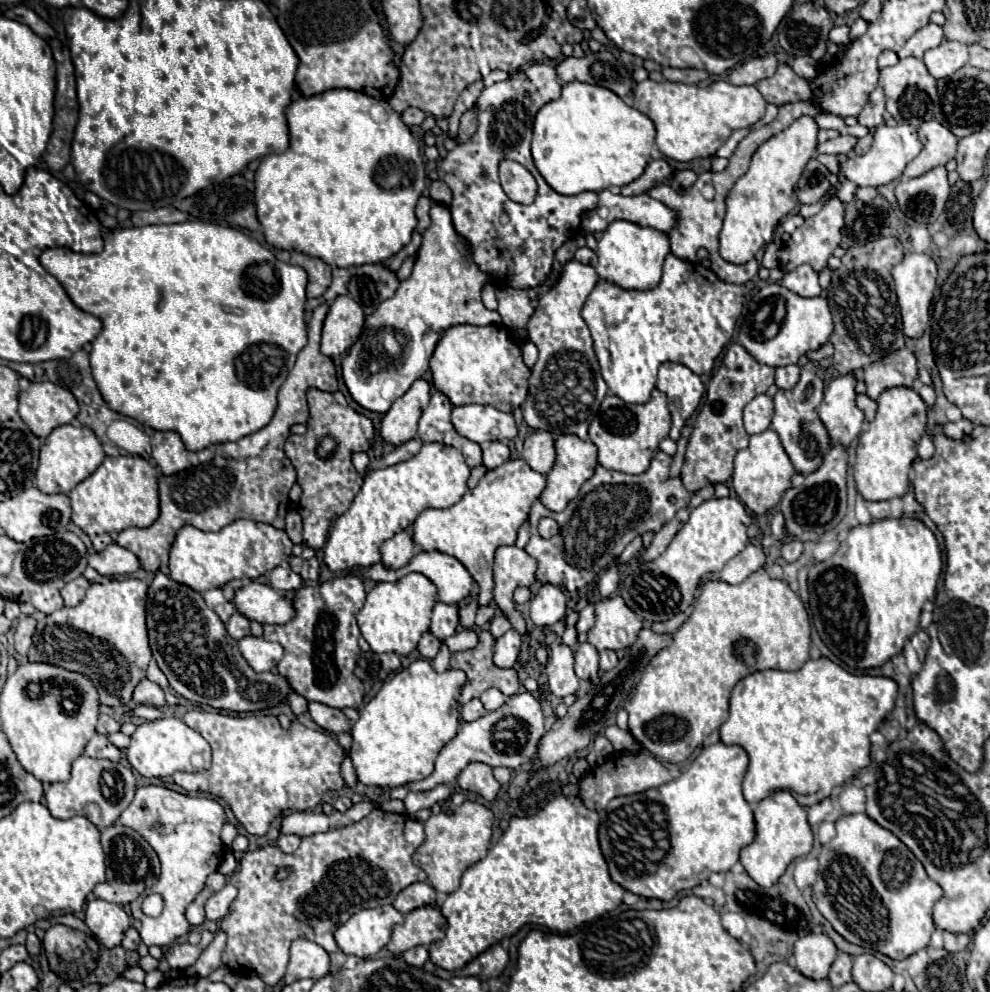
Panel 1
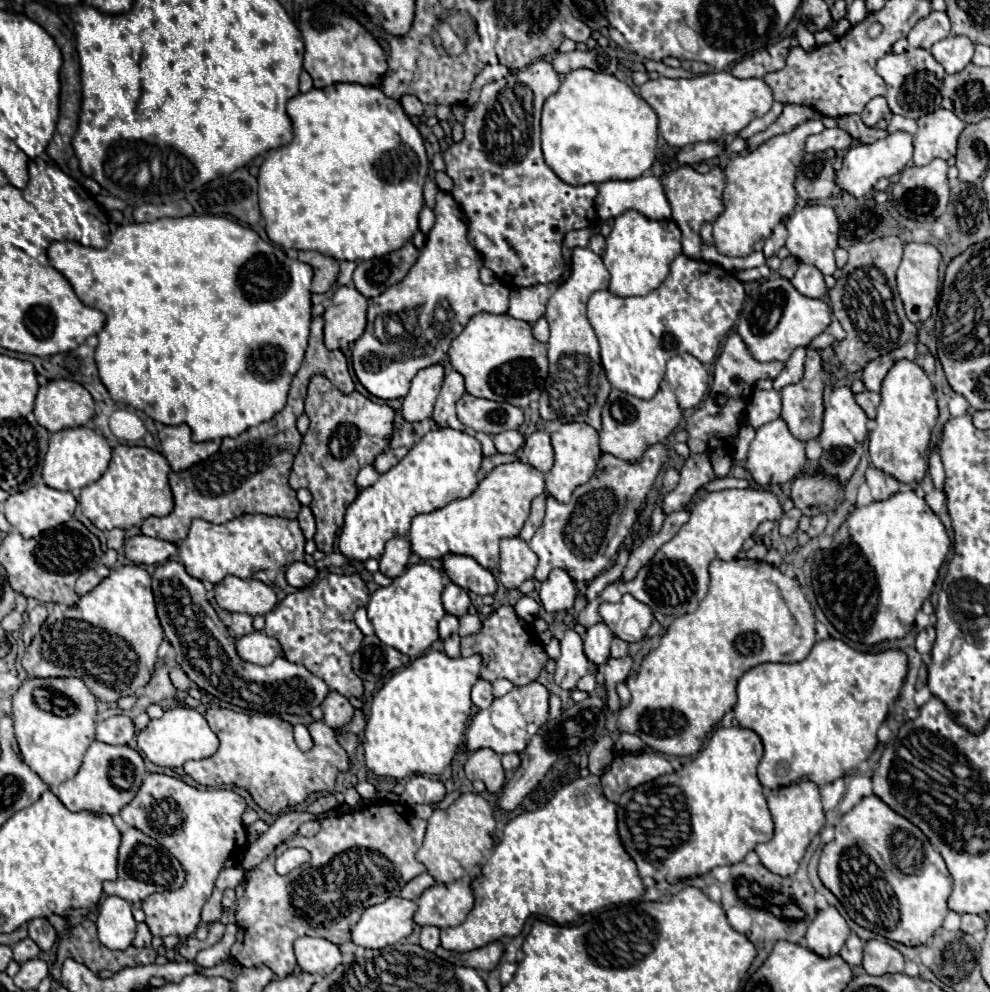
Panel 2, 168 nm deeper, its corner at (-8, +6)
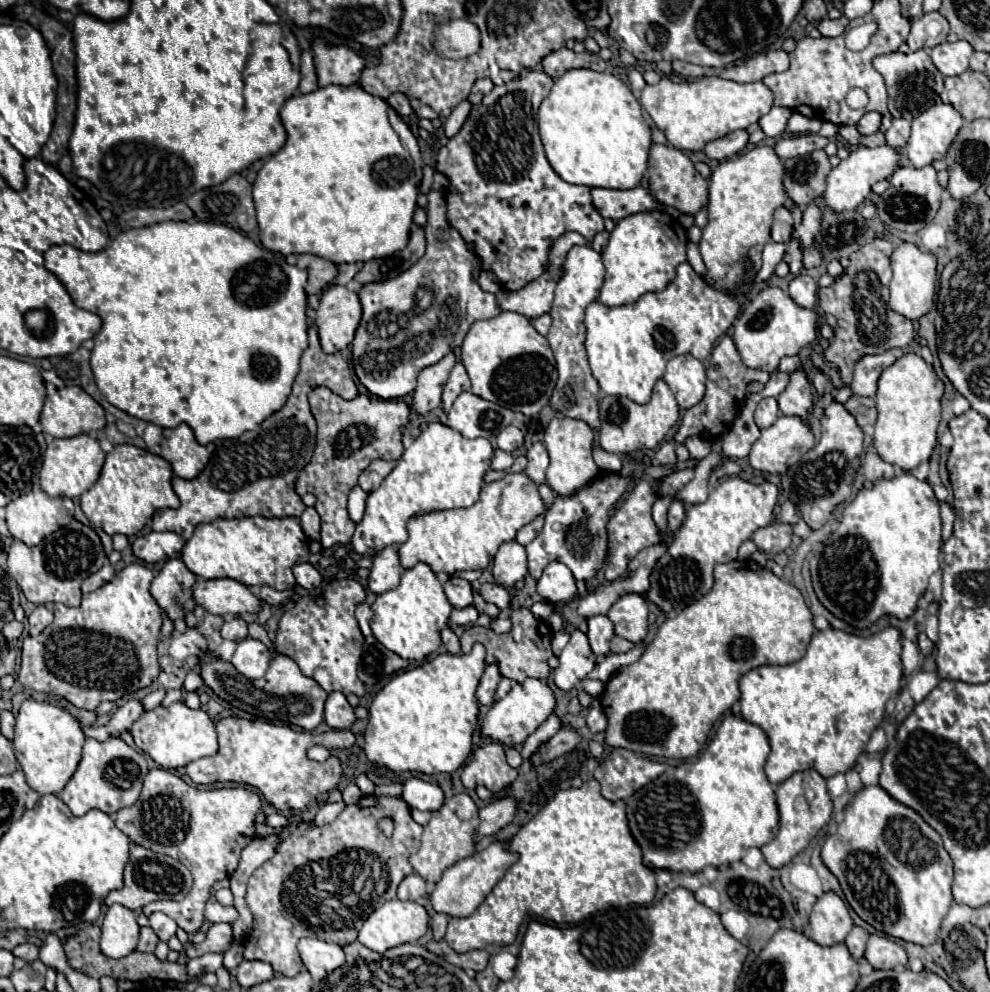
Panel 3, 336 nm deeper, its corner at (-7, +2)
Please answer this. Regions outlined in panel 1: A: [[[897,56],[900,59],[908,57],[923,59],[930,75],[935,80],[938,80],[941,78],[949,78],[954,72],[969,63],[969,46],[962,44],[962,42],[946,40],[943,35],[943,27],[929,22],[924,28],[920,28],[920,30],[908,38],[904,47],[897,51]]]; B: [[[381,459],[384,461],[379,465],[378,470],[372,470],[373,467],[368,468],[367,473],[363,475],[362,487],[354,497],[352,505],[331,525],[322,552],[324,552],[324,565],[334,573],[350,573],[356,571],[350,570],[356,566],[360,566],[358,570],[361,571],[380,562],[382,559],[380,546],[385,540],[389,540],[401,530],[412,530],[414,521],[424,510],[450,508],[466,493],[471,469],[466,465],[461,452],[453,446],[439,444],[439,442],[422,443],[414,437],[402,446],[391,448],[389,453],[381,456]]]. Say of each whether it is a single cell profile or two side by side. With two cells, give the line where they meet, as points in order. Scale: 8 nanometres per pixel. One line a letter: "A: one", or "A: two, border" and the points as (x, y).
A: two, border (945, 39), (928, 49), (923, 54), (923, 58)
B: two, border (423, 443), (421, 448), (412, 457), (392, 465), (381, 465)

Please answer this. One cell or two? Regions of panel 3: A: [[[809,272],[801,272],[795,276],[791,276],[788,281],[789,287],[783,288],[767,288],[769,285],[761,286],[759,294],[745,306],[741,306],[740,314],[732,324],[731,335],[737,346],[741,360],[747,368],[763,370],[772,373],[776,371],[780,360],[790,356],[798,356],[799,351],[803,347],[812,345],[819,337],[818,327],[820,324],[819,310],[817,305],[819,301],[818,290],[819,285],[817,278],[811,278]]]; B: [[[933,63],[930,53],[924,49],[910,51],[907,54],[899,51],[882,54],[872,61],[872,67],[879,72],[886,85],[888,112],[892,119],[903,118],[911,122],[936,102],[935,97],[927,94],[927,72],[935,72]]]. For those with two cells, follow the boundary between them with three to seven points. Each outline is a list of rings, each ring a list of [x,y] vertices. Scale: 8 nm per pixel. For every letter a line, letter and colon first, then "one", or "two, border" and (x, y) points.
A: two, border (786, 289), (788, 295), (799, 305), (816, 309)
B: one

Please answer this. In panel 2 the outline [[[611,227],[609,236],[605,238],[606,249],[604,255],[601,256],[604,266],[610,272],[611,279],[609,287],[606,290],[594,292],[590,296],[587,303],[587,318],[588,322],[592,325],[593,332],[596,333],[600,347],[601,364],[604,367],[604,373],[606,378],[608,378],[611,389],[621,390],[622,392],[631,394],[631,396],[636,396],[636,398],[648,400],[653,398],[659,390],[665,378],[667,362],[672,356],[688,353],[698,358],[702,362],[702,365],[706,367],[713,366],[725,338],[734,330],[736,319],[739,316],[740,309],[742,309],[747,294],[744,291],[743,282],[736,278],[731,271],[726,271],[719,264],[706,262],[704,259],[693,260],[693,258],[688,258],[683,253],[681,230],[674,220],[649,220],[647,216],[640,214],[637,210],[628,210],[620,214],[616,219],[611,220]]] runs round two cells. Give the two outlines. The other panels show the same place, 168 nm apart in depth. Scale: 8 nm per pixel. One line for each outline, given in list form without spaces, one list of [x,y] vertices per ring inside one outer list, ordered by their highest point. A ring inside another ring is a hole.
[[[637,210],[623,212],[611,220],[611,232],[601,256],[610,272],[608,291],[619,298],[644,296],[659,288],[670,272],[670,263],[683,253],[681,230],[674,220],[649,220]]]
[[[684,253],[670,263],[668,277],[659,288],[644,296],[619,298],[607,289],[594,292],[588,299],[587,318],[596,333],[601,364],[611,389],[627,392],[643,400],[653,398],[665,378],[668,360],[680,354],[692,354],[702,365],[712,367],[725,338],[734,330],[746,296],[743,282],[731,271],[704,259],[693,260]]]

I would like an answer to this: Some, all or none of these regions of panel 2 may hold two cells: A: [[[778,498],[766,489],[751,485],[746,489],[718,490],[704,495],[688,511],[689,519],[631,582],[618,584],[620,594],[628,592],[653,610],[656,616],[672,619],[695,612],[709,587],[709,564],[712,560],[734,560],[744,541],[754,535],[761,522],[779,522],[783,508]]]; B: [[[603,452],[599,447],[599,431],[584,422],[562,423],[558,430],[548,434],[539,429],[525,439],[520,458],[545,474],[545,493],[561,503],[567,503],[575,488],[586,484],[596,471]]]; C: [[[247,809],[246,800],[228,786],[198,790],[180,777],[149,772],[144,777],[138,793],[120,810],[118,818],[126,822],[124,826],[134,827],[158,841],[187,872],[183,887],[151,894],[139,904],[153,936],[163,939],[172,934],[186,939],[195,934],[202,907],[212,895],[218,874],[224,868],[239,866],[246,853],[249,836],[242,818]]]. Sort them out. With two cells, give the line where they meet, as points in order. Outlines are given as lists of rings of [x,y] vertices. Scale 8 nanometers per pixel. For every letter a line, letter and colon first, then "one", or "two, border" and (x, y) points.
A: one
B: two, border (549, 434), (553, 450), (553, 461), (545, 474)
C: one

